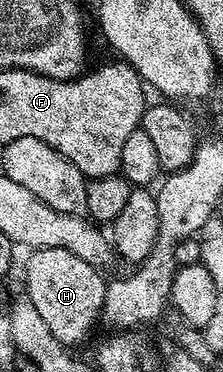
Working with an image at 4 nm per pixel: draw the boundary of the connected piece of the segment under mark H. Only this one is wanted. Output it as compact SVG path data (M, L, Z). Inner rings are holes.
M42 247L33 249L24 266L26 297L38 308L42 321L63 346L75 348L92 330L100 318L106 296L106 278L82 256L66 252L66 248Z

